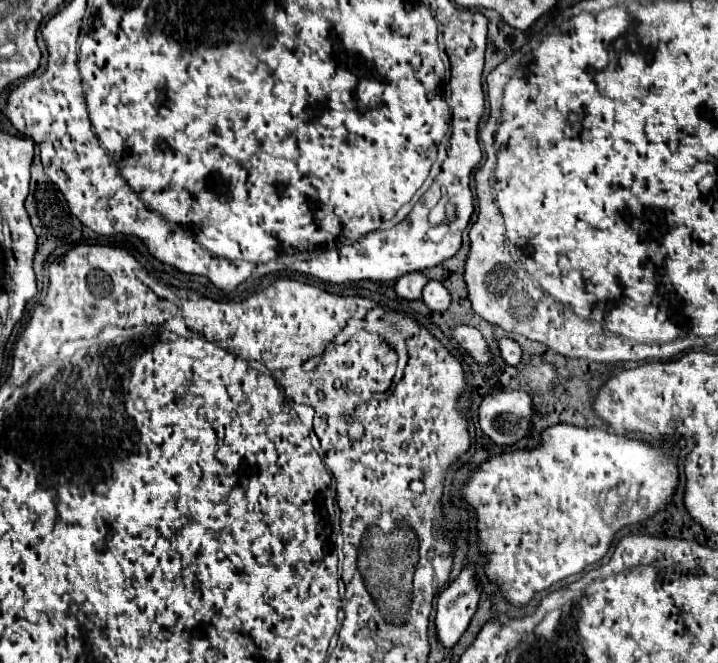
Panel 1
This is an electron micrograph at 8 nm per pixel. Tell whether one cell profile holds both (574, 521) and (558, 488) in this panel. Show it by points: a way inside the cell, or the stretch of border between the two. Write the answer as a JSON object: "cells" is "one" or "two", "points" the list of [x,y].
{"cells":"one","points":[[575,520],[566,507],[562,496]]}

